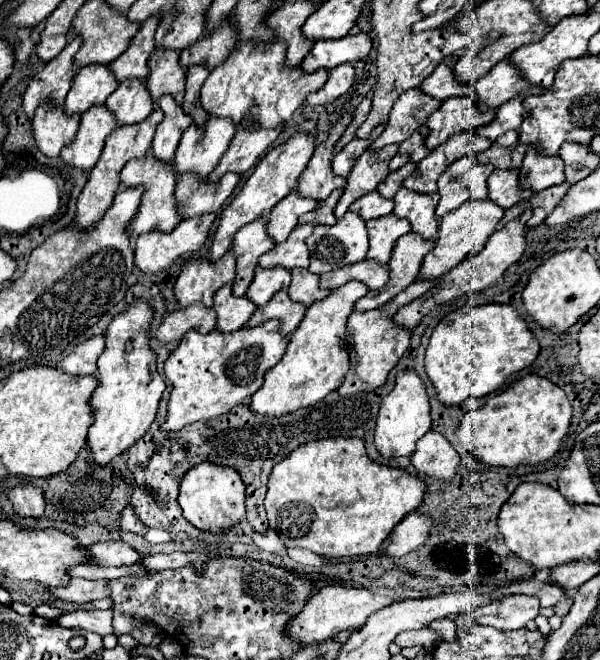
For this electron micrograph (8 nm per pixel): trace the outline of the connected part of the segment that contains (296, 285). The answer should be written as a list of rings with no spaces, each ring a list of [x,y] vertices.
[[[292,269],[292,283],[288,287],[288,295],[292,301],[310,307],[316,301],[328,297],[328,289],[318,287],[318,275],[310,273],[308,269]]]

